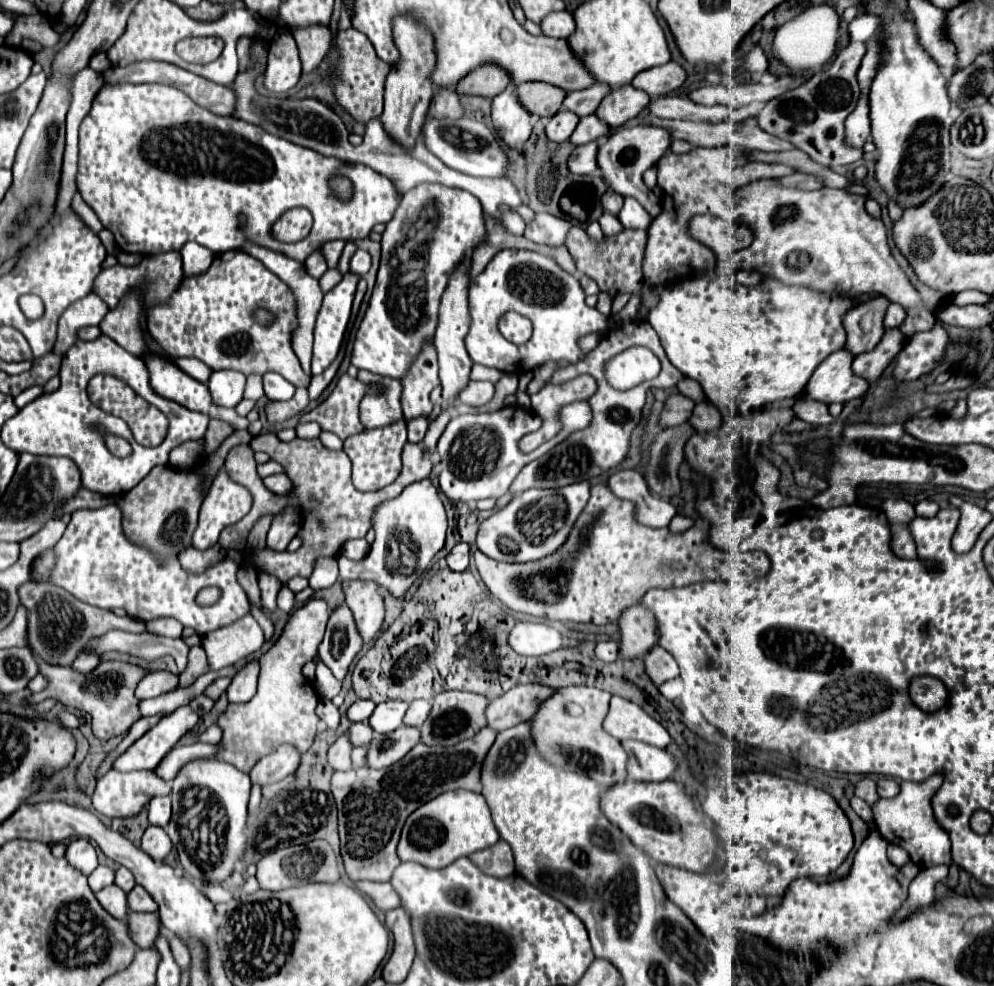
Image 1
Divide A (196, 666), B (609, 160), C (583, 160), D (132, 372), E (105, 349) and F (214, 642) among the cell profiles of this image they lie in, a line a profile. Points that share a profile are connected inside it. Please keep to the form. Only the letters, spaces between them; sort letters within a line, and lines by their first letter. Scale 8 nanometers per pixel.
A
B
C
D E
F

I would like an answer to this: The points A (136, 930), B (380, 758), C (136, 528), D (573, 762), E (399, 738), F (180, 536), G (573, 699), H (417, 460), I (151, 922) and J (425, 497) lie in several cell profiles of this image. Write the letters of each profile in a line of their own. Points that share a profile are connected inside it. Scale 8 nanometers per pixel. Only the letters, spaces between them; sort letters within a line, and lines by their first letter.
A I
B E
C F
D G
H
J

